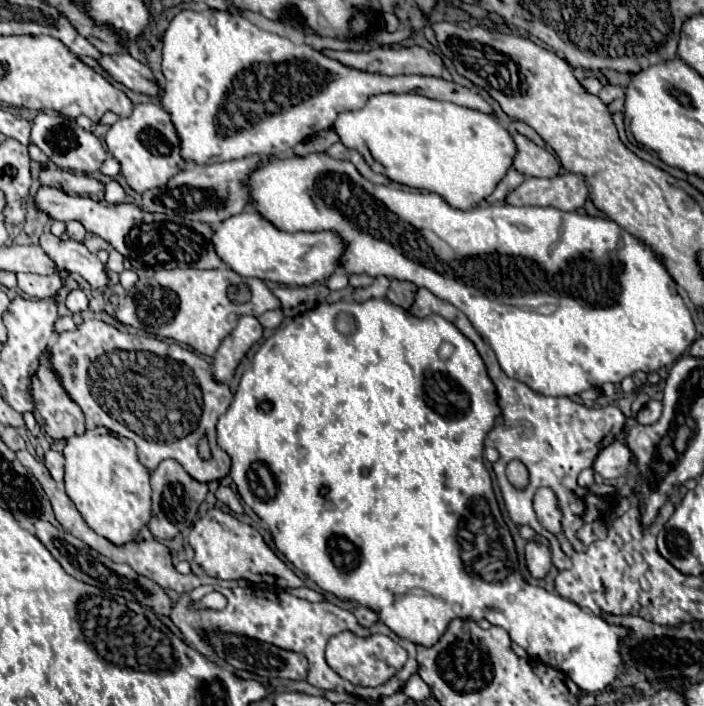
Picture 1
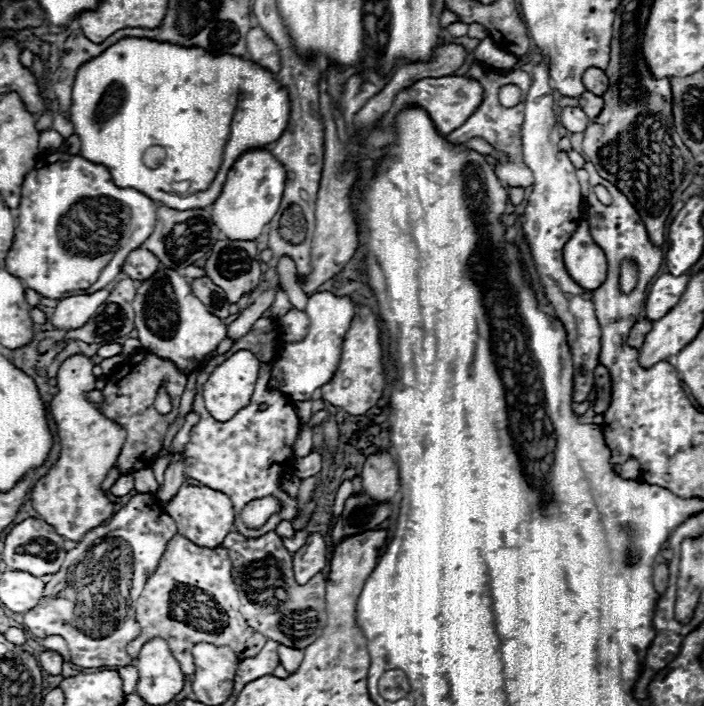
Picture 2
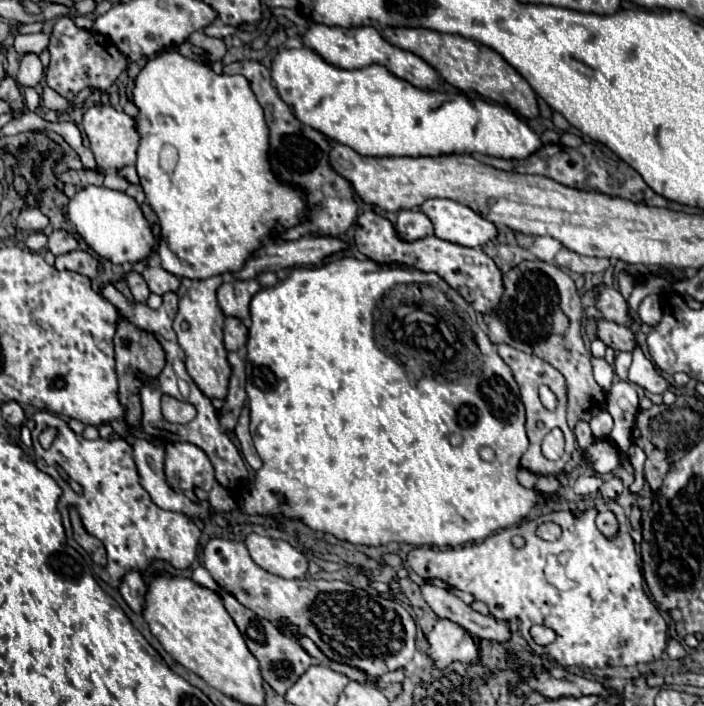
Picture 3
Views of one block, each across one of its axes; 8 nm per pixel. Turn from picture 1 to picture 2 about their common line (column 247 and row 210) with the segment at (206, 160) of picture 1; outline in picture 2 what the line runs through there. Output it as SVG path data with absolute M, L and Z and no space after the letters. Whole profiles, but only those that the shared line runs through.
M58 150L38 158L36 168L28 172L22 184L20 216L12 240L12 248L6 256L6 270L18 276L26 288L36 290L42 298L62 300L78 294L96 282L102 268L110 262L114 252L120 248L138 248L156 226L158 204L134 188L118 188L104 166L92 164L82 156L66 154Z

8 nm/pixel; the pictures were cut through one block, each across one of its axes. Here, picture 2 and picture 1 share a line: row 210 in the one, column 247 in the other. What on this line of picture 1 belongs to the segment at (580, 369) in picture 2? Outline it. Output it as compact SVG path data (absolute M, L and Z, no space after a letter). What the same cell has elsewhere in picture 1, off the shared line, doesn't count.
M210 508L194 526L188 536L188 544L194 548L194 560L190 562L192 574L196 576L214 576L220 580L248 580L262 582L264 576L274 576L276 586L280 588L300 588L302 580L266 546L260 532L252 526L240 522L228 512Z

